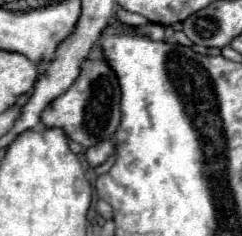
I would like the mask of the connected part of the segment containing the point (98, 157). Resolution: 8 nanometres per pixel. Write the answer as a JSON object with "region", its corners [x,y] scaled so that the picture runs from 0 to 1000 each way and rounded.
{"region":[[[446,589],[446,597],[413,597],[397,614],[380,614],[364,640],[355,640],[355,682],[397,708],[397,699],[421,699],[455,657],[471,648],[471,606]]]}

